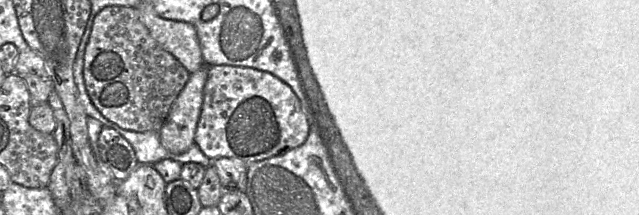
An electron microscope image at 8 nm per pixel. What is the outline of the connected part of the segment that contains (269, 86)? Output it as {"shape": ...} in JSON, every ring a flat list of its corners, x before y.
{"shape":[[208,66,203,105,194,141,210,160,227,157,240,159,245,164,261,161,302,145,308,133,309,125,299,99,285,82,267,71,254,68]]}

